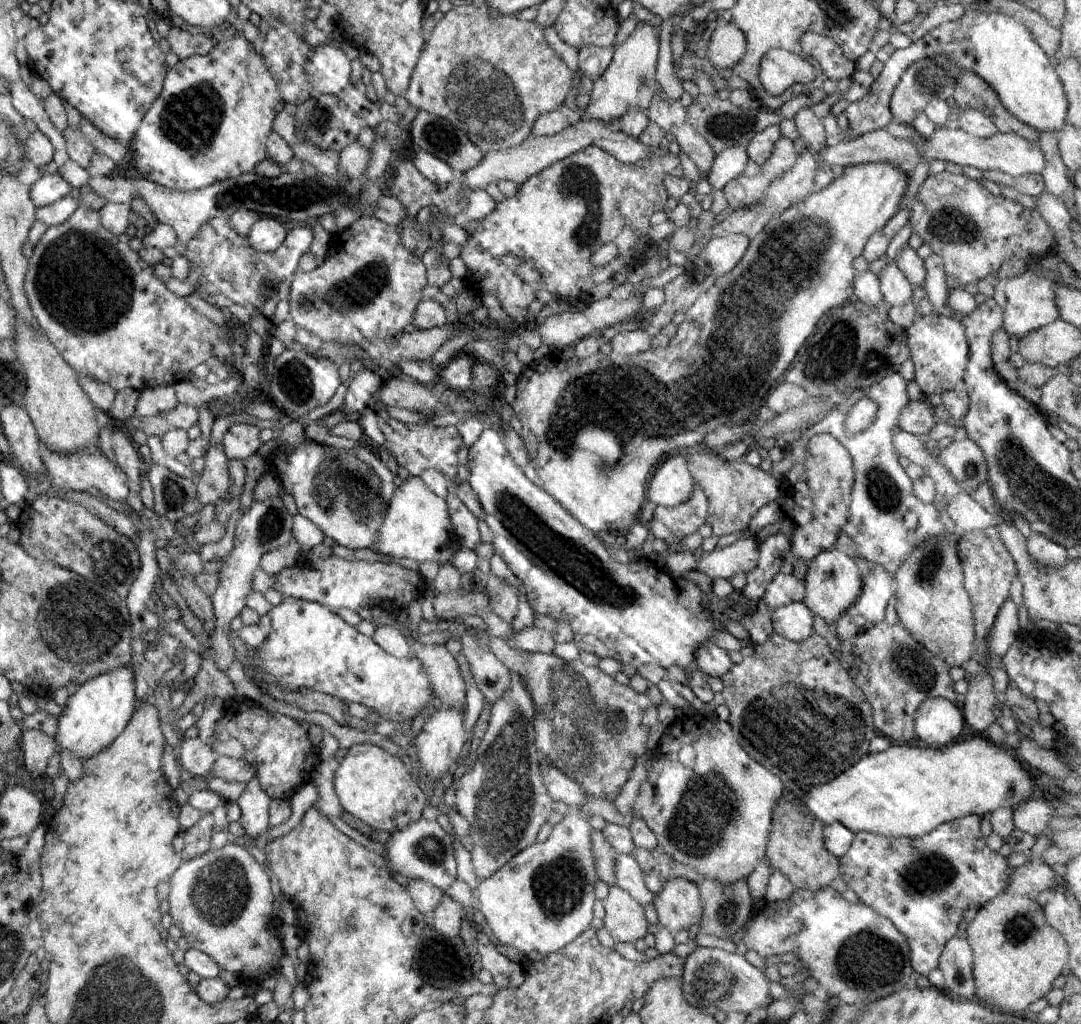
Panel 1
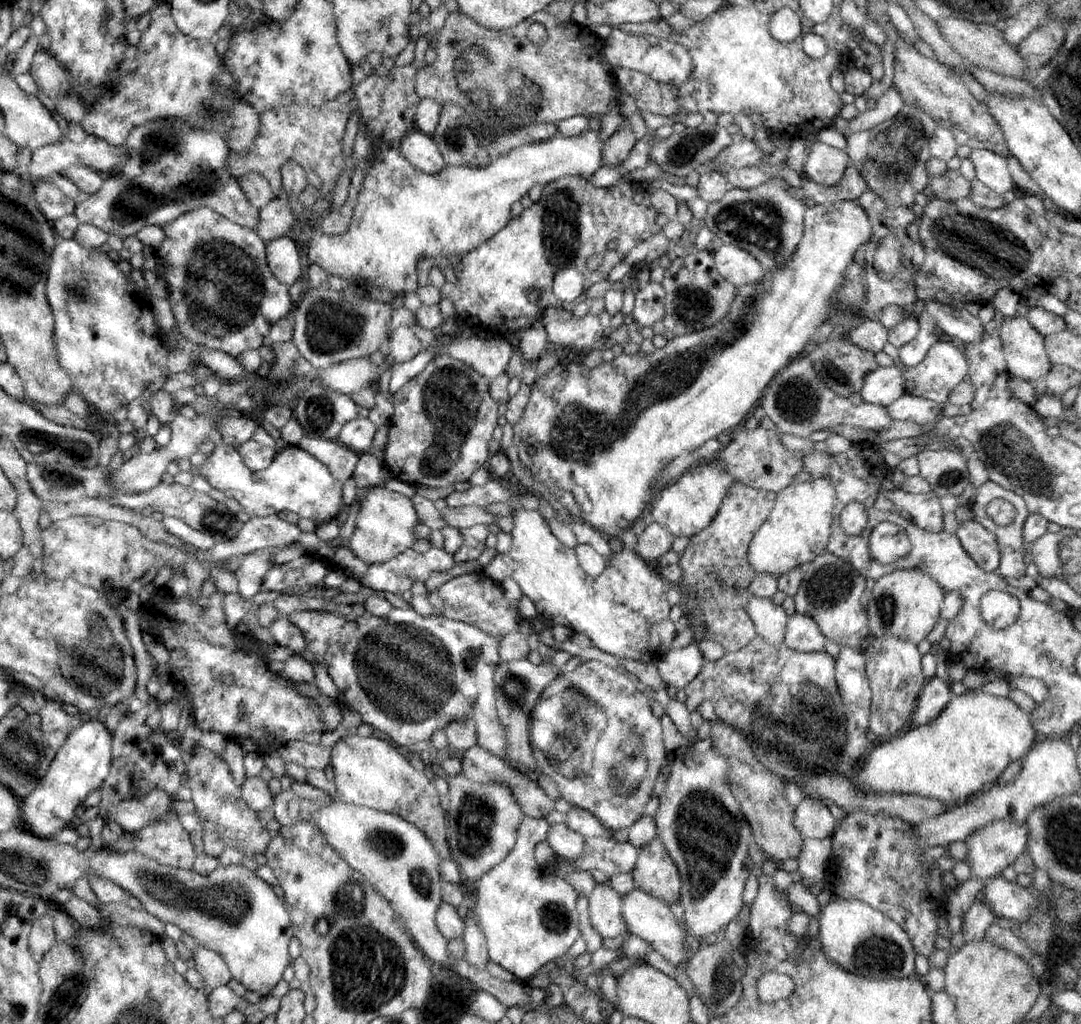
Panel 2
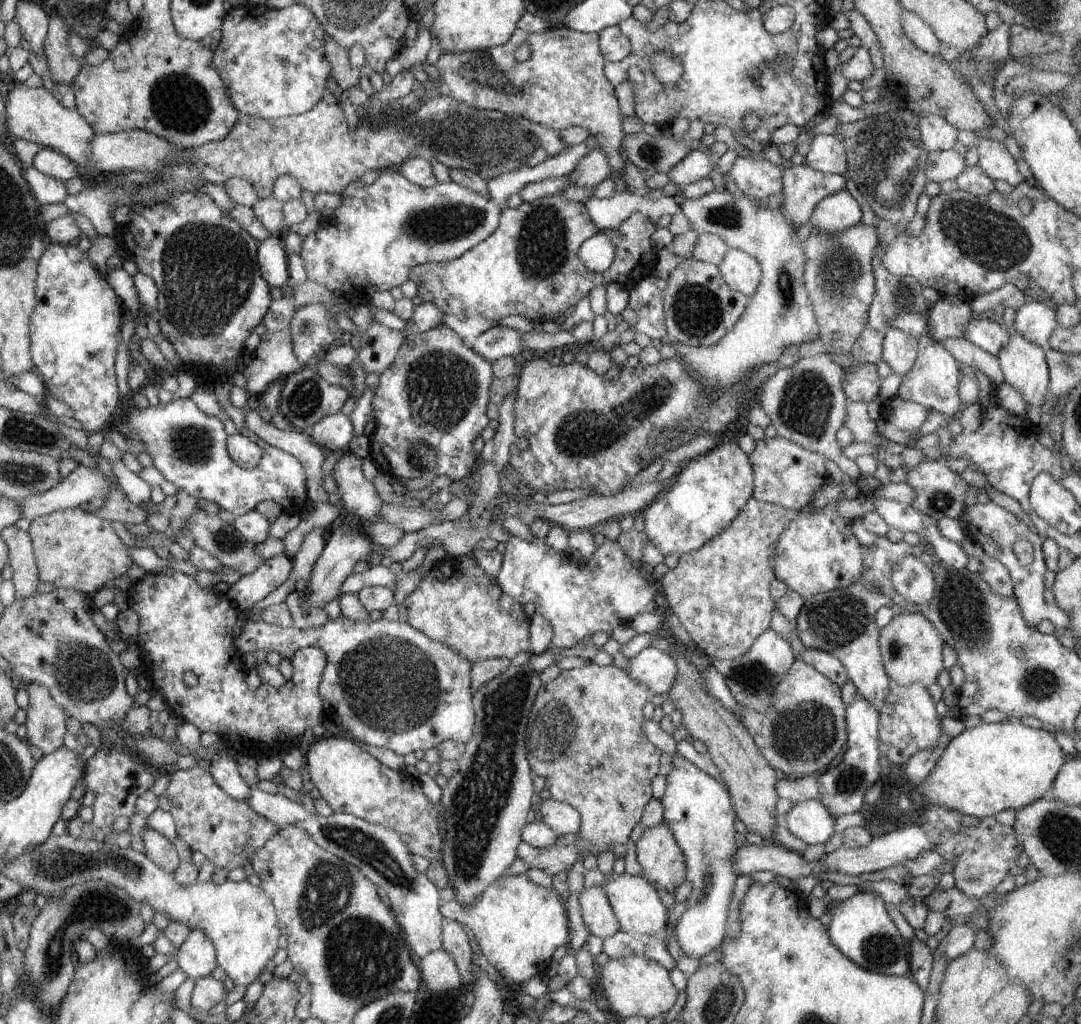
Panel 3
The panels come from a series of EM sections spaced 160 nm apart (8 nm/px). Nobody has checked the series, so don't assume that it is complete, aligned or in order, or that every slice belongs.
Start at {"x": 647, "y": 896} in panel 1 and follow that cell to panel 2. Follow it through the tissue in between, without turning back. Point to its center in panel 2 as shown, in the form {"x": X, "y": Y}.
{"x": 566, "y": 843}

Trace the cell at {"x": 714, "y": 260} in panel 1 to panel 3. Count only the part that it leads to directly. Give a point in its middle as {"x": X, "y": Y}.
{"x": 741, "y": 271}

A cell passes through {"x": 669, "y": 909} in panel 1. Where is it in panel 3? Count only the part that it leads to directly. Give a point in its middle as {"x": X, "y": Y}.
{"x": 663, "y": 863}

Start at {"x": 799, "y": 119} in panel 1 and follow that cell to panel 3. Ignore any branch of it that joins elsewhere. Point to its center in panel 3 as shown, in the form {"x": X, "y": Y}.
{"x": 827, "y": 153}

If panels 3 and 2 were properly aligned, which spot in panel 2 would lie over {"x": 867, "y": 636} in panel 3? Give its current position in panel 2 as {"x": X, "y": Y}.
{"x": 856, "y": 614}

